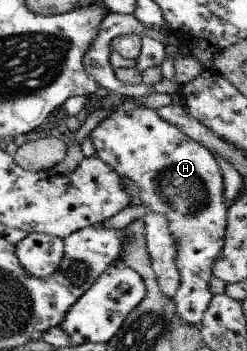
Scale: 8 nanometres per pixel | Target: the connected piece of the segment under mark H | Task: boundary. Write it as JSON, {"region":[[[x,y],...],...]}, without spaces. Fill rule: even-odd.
{"region":[[[124,97],[109,116],[89,131],[88,137],[97,158],[109,165],[120,177],[133,180],[139,187],[139,197],[134,201],[145,204],[148,212],[159,213],[166,218],[176,244],[176,267],[180,274],[180,285],[172,296],[174,309],[182,321],[197,326],[205,317],[212,299],[207,282],[212,277],[210,270],[213,259],[220,253],[226,227],[228,206],[222,193],[222,174],[216,158],[205,147],[177,130],[175,125],[163,120],[155,109],[137,105],[132,97]]]}

